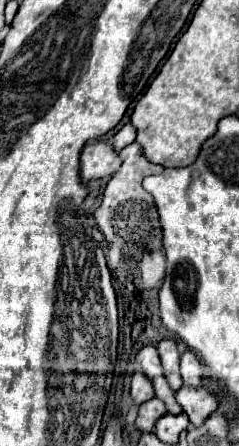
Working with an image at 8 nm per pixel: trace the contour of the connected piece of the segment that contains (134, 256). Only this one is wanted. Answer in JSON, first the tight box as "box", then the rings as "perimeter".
{"box":[94,143,164,263],"perimeter":[[[138,143],[124,147],[120,151],[120,159],[122,159],[122,165],[108,181],[108,185],[104,189],[106,199],[94,211],[94,221],[100,231],[104,229],[102,235],[108,241],[108,245],[116,245],[128,261],[138,263],[144,255],[148,255],[152,251],[164,251],[162,241],[148,241],[148,239],[162,239],[162,229],[160,229],[160,217],[156,213],[156,203],[152,201],[152,195],[142,187],[142,179],[146,175],[164,173],[164,167],[150,163],[144,157]]]}

